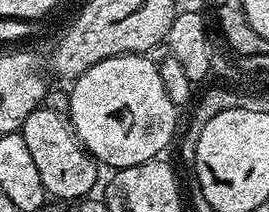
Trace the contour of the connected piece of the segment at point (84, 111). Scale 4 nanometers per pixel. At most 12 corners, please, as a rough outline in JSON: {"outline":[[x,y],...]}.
{"outline":[[146,55],[73,80],[68,118],[110,169],[159,158],[179,108]]}

